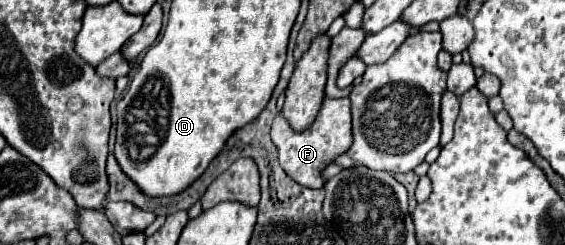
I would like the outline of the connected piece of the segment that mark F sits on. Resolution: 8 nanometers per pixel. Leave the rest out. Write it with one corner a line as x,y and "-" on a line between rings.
324,97
324,103
320,105
318,117
314,119
314,123
304,129
304,131
294,131
290,127
290,123
282,117
276,115
274,123
272,123
272,141
278,149
280,155
280,165
286,171
286,175
290,175
296,183
310,187
310,189
320,189
326,183
326,177
322,177
322,171
340,155
344,155
350,145
352,145
352,125
350,125
350,99
342,97
342,99
330,99

